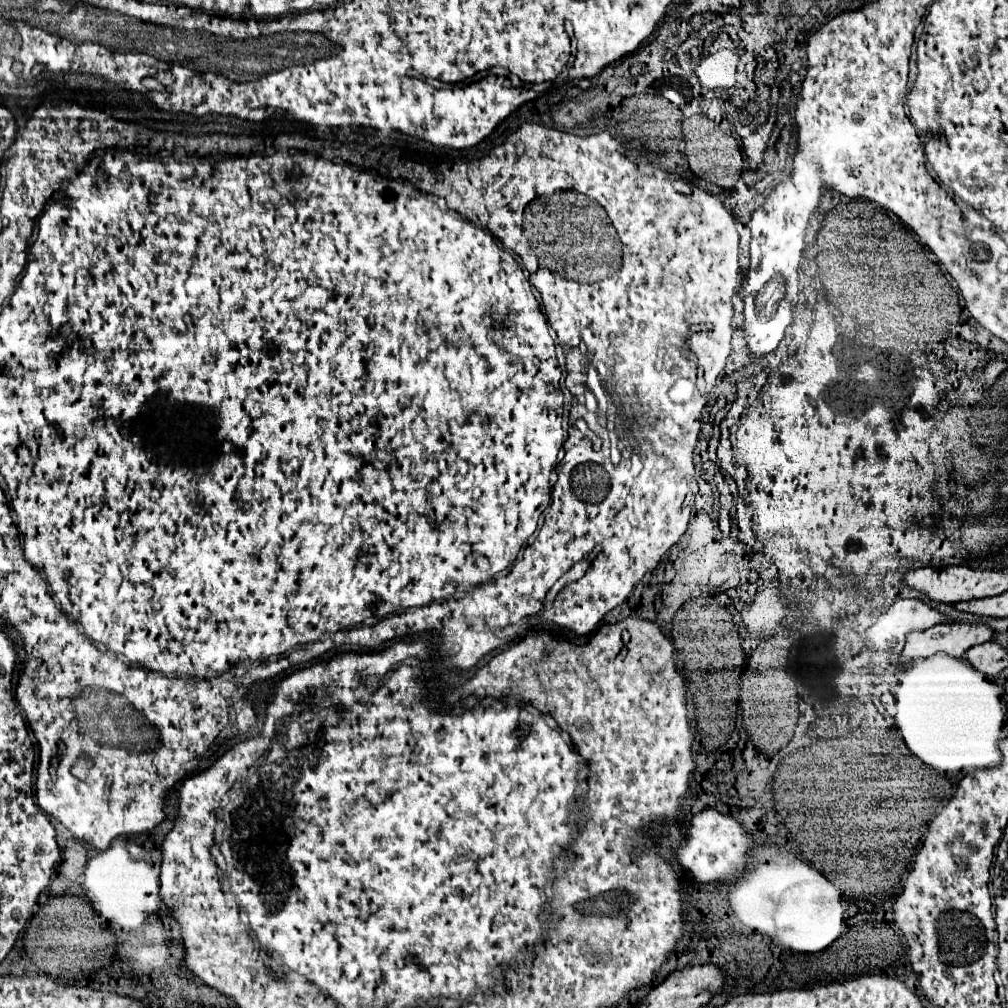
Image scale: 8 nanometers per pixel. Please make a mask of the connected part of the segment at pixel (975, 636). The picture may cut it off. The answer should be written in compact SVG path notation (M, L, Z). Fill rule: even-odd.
M955 623L955 625L935 625L927 631L915 631L907 635L907 643L899 655L899 663L905 665L915 659L927 659L931 655L947 653L951 657L963 657L963 653L973 647L987 643L993 631L985 625L969 625L969 623Z

